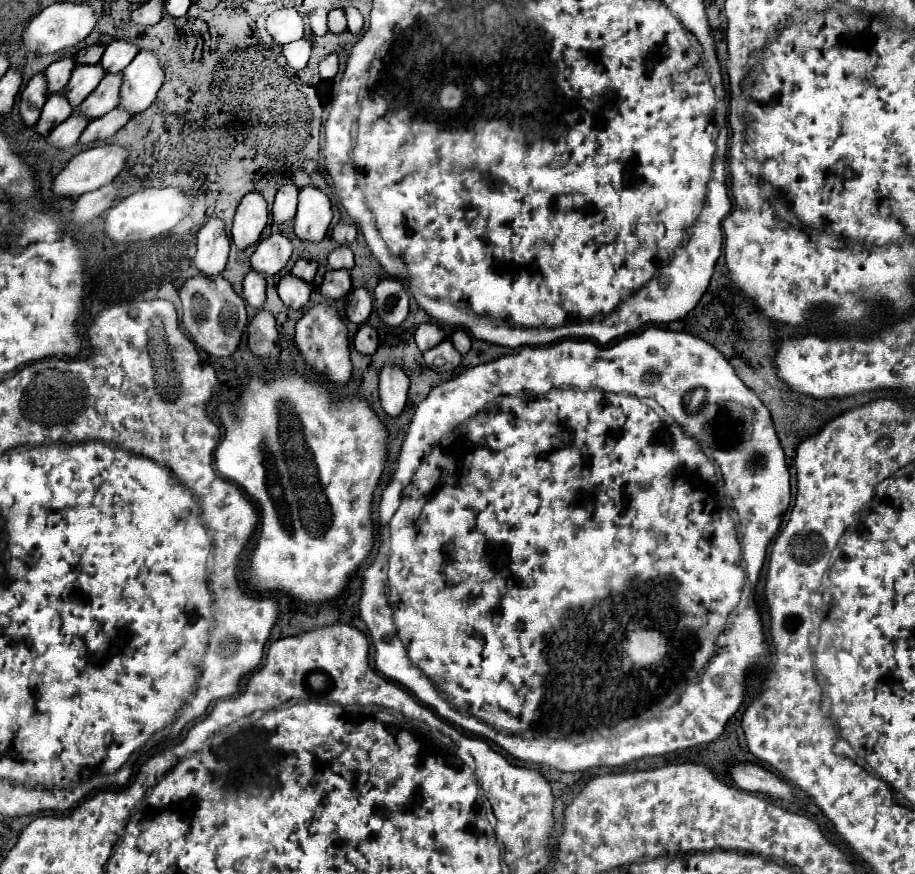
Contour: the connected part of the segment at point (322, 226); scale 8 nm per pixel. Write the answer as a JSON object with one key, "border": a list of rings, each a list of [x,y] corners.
{"border":[[[304,186],[300,190],[300,202],[296,212],[294,232],[300,240],[320,242],[332,222],[330,198],[316,186]]]}

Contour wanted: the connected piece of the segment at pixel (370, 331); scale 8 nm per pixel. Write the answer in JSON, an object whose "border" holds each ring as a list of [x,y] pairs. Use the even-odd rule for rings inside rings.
{"border":[[[368,322],[366,324],[360,324],[358,334],[354,338],[354,346],[356,346],[356,350],[360,354],[372,356],[378,350],[378,330],[374,326],[370,326]]]}

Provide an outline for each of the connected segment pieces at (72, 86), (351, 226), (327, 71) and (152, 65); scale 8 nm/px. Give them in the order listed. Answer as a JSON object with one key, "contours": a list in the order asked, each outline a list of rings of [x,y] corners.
{"contours":[[[[78,64],[64,90],[64,94],[68,96],[68,102],[74,108],[80,106],[88,98],[88,94],[100,84],[104,74],[106,72],[104,72],[102,64]]],[[[338,222],[332,230],[332,238],[338,242],[338,244],[350,244],[354,242],[358,236],[358,228],[354,222]]],[[[330,54],[326,56],[322,62],[320,62],[320,76],[330,80],[338,74],[338,56],[336,54]]],[[[140,50],[136,58],[124,68],[124,82],[120,92],[120,106],[138,114],[146,110],[164,82],[164,70],[152,50]]]]}

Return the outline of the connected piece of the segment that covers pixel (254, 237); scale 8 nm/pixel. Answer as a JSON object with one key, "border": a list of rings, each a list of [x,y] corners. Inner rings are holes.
{"border":[[[250,192],[242,198],[234,224],[232,224],[232,240],[234,244],[244,250],[260,240],[262,230],[268,224],[268,204],[262,194]]]}

